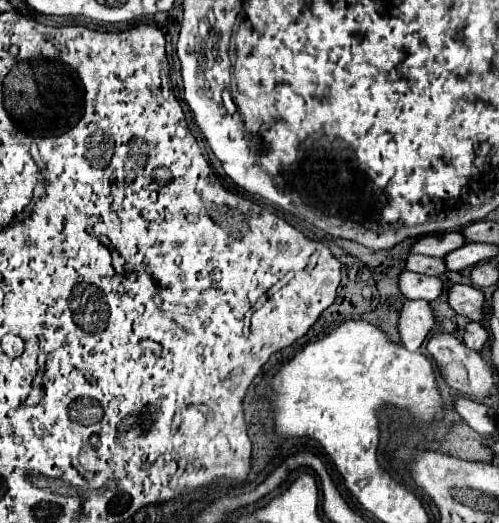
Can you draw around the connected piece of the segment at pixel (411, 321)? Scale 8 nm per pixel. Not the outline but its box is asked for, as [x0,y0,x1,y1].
[399,300,435,352]

